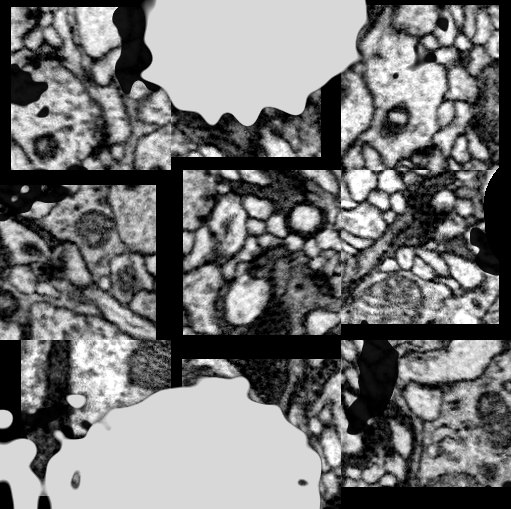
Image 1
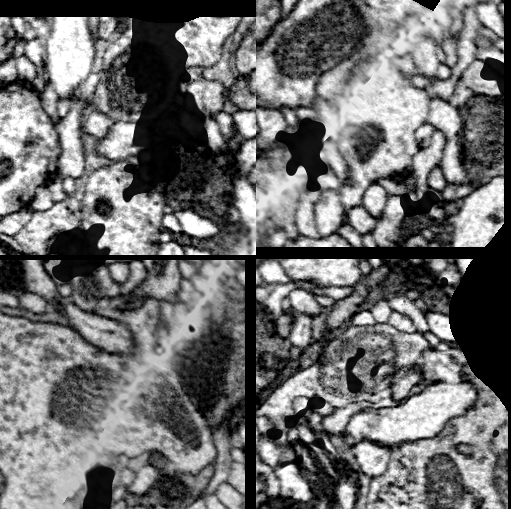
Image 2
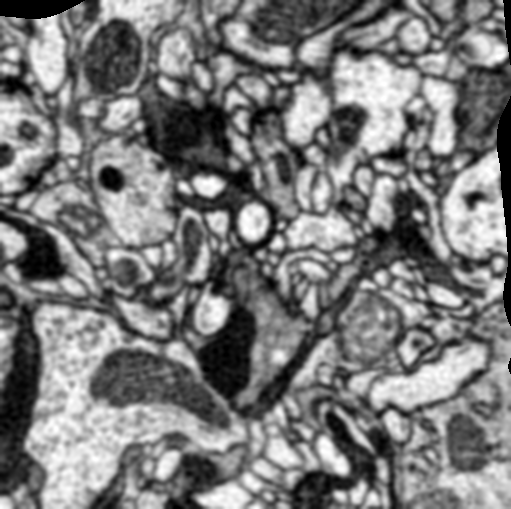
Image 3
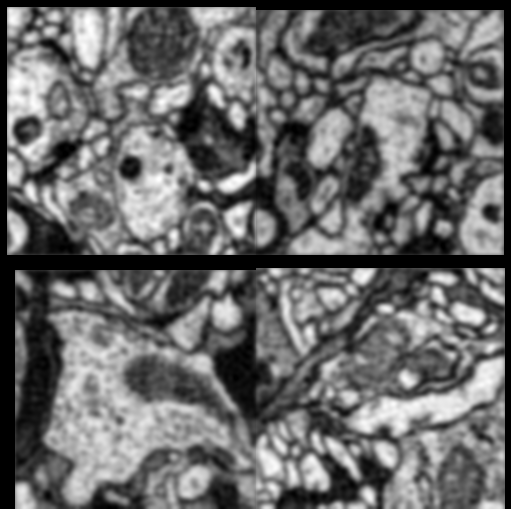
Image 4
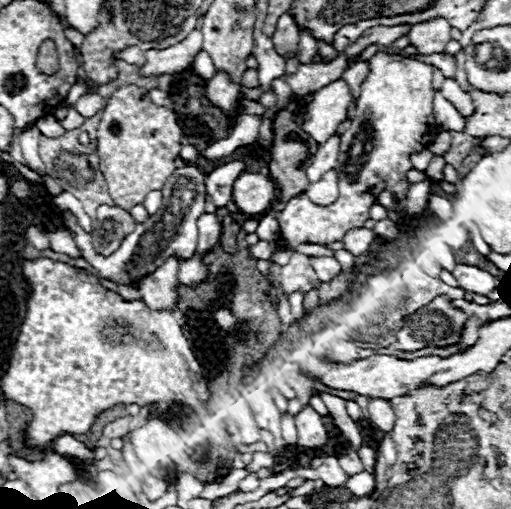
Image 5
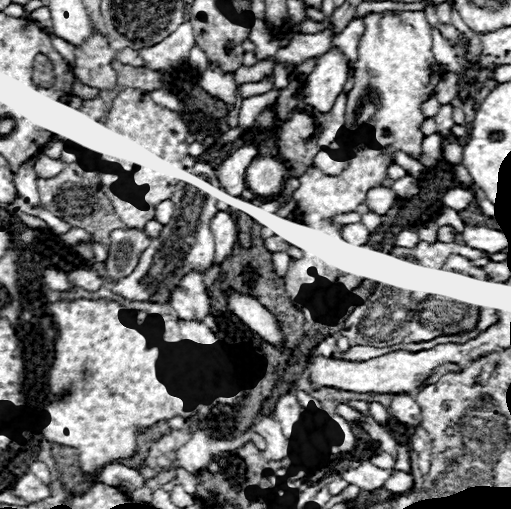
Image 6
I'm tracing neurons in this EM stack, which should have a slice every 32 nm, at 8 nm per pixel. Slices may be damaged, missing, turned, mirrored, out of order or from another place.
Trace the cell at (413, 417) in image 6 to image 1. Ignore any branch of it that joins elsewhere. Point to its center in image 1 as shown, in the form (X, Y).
(425, 401)

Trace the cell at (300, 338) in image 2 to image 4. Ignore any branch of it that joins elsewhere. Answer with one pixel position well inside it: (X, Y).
(309, 332)

